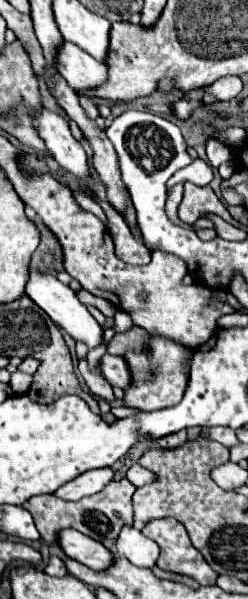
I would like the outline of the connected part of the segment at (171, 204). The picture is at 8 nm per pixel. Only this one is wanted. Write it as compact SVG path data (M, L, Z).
M183 183L176 184L168 193L168 197L166 200L165 210L169 219L179 226L186 226L184 225L181 220L178 218L178 207L181 203L183 198Z

